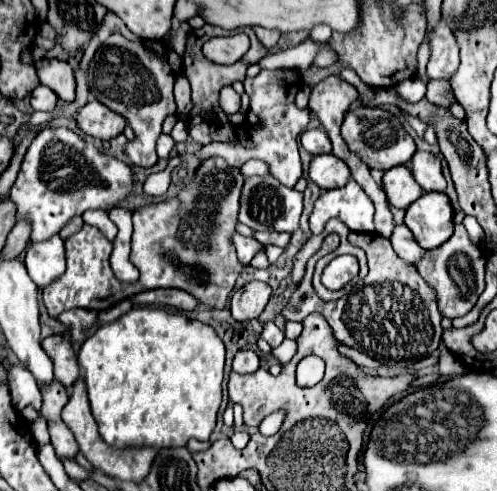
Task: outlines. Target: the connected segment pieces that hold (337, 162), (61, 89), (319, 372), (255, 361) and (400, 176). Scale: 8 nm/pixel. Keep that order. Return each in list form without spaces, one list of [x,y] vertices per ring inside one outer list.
[[[319,154],[313,158],[309,166],[309,176],[311,180],[315,180],[319,188],[333,190],[333,188],[343,186],[351,178],[351,172],[349,172],[349,166],[341,158],[333,154]]]
[[[45,58],[35,62],[35,68],[41,84],[49,86],[61,100],[65,102],[75,100],[75,76],[67,62]]]
[[[307,356],[297,366],[297,384],[299,386],[315,386],[321,382],[325,370],[325,362],[319,356]]]
[[[241,350],[237,352],[233,360],[233,372],[237,374],[253,374],[259,368],[259,356],[253,350]]]
[[[395,166],[387,170],[383,176],[383,190],[389,204],[395,208],[409,208],[409,204],[423,194],[423,188],[415,182],[407,166]]]

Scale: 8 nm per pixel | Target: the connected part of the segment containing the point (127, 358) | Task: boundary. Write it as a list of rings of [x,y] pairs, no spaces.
[[[133,308],[87,338],[77,358],[79,370],[83,370],[91,412],[97,420],[99,434],[109,446],[177,448],[187,446],[189,438],[209,440],[221,404],[225,366],[225,346],[211,326],[161,308]]]

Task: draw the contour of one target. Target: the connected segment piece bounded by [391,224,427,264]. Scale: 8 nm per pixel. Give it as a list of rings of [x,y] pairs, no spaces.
[[[405,224],[395,228],[395,232],[391,236],[391,242],[393,242],[393,248],[395,248],[397,256],[401,260],[405,260],[407,264],[417,264],[427,254],[427,250],[417,244],[413,232]]]

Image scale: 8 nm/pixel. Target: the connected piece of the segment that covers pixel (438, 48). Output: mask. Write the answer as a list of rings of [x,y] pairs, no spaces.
[[[441,20],[431,36],[431,58],[427,64],[427,78],[451,78],[459,64],[459,48],[449,32],[449,26]]]

